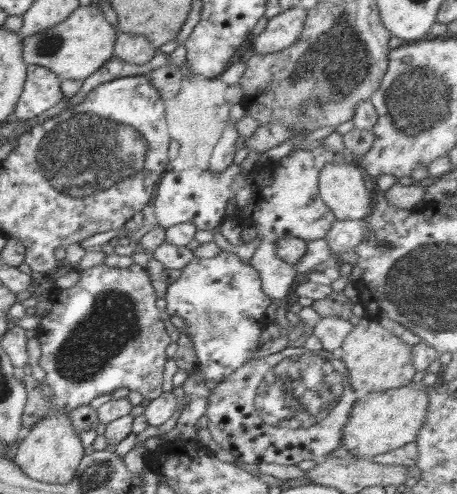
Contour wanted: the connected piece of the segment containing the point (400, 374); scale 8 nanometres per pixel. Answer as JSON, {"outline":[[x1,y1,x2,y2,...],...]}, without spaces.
{"outline":[[364,316,354,325,335,355,344,362,352,388,362,394,384,392,412,382,418,370,412,364,411,350,410,344,390,332,379,321]]}

